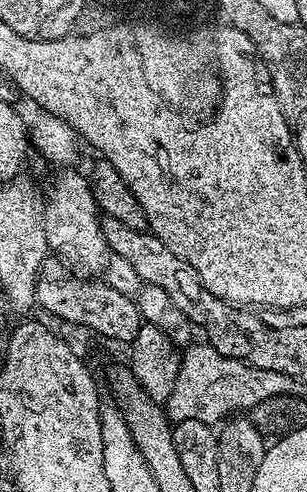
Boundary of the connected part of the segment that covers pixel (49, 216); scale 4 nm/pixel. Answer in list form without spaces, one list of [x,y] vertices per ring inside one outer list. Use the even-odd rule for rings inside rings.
[[[65,168],[57,178],[53,190],[46,195],[44,208],[44,231],[50,251],[72,271],[85,276],[104,273],[111,257],[106,238],[101,231],[101,214],[97,209],[90,179]]]

